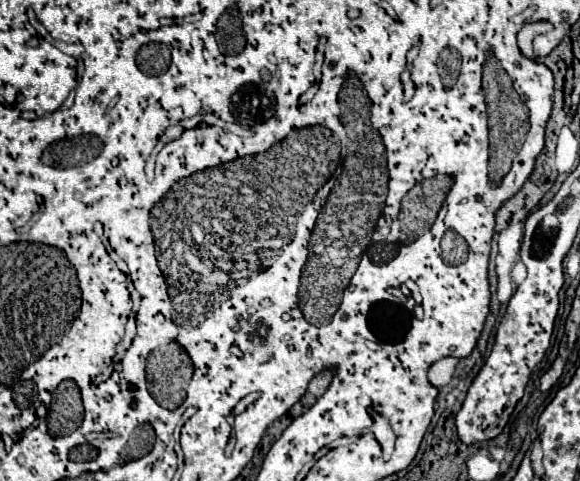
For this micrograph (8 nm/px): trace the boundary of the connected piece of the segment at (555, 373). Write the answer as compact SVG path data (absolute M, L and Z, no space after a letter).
M556 359L552 363L552 367L542 373L542 377L540 377L540 391L548 391L560 379L562 367L564 367L564 359Z

